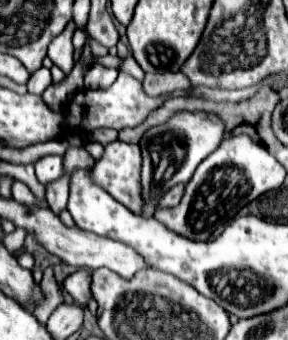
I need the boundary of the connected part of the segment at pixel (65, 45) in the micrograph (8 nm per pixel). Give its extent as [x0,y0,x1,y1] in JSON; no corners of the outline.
[48,22,76,74]

